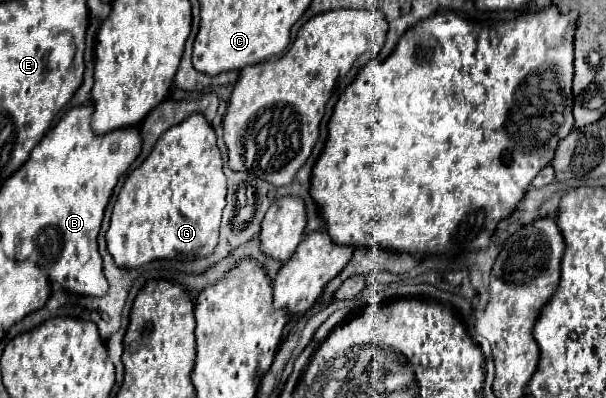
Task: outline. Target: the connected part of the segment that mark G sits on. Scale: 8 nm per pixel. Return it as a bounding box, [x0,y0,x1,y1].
[107,113,227,269]

